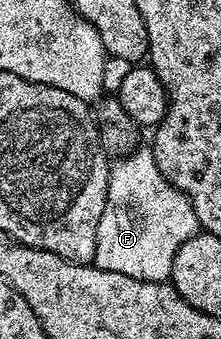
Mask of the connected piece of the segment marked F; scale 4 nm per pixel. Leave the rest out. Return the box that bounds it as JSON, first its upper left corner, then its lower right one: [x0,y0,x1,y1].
[92,147,199,282]

